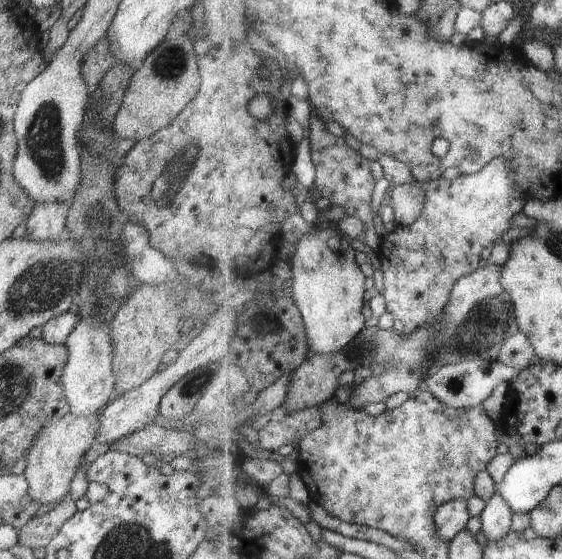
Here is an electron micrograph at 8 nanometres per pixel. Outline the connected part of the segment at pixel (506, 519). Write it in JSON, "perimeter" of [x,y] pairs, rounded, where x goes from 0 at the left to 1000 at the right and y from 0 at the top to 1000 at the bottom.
{"perimeter":[[[884,882],[868,898],[863,914],[856,921],[856,946],[870,970],[884,971],[884,968],[891,968],[909,953],[913,921],[916,921],[916,914],[909,911],[909,903],[899,896],[899,889],[891,882]]]}

